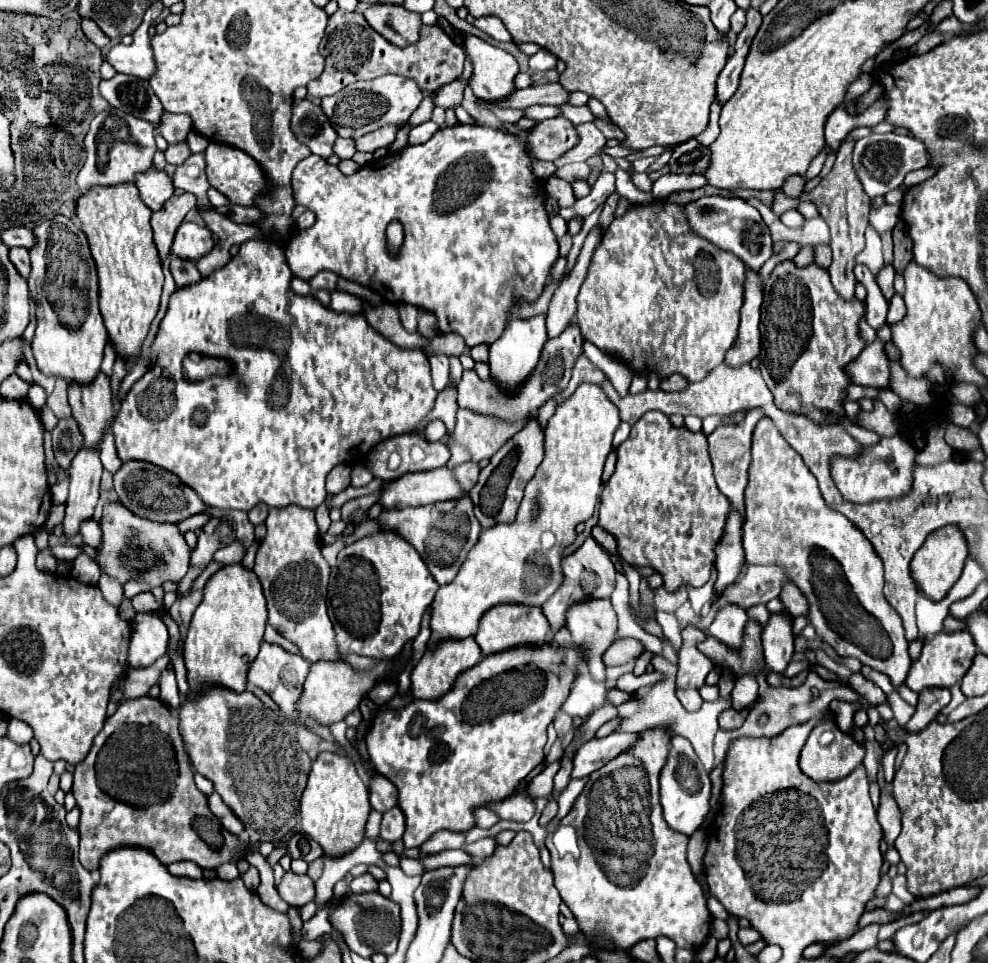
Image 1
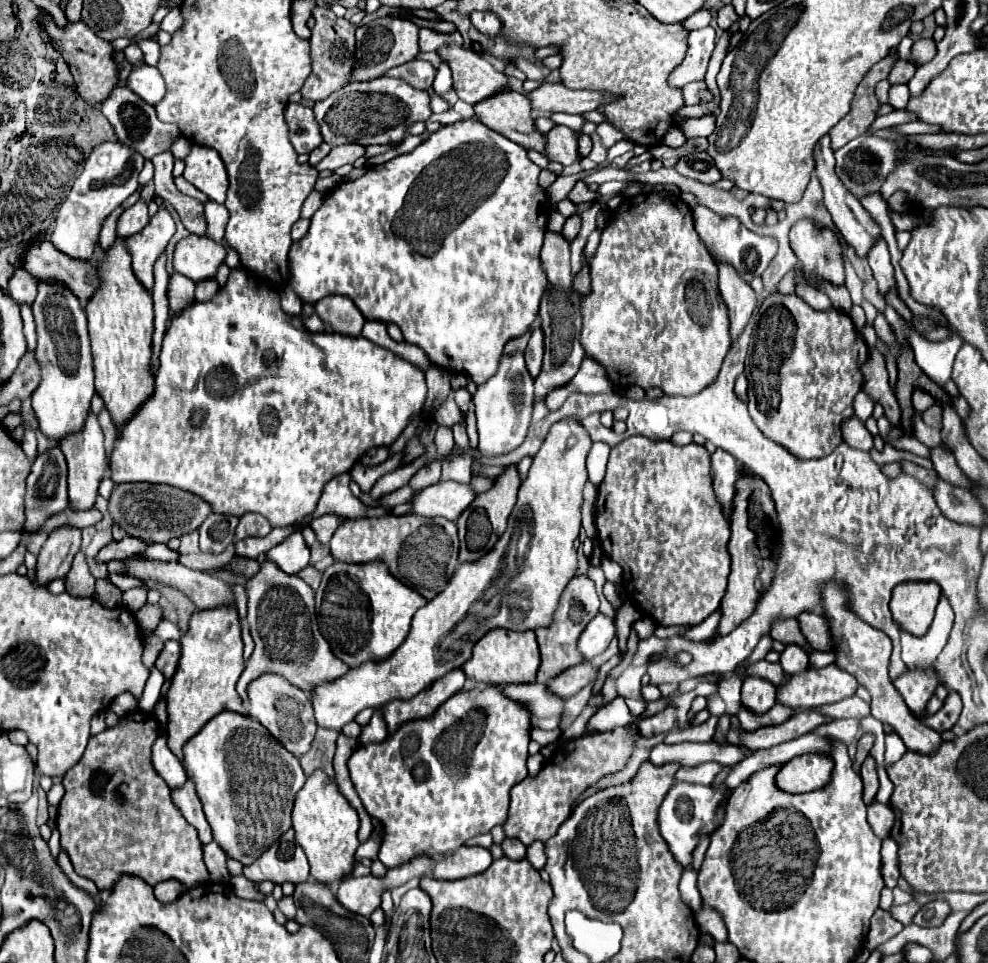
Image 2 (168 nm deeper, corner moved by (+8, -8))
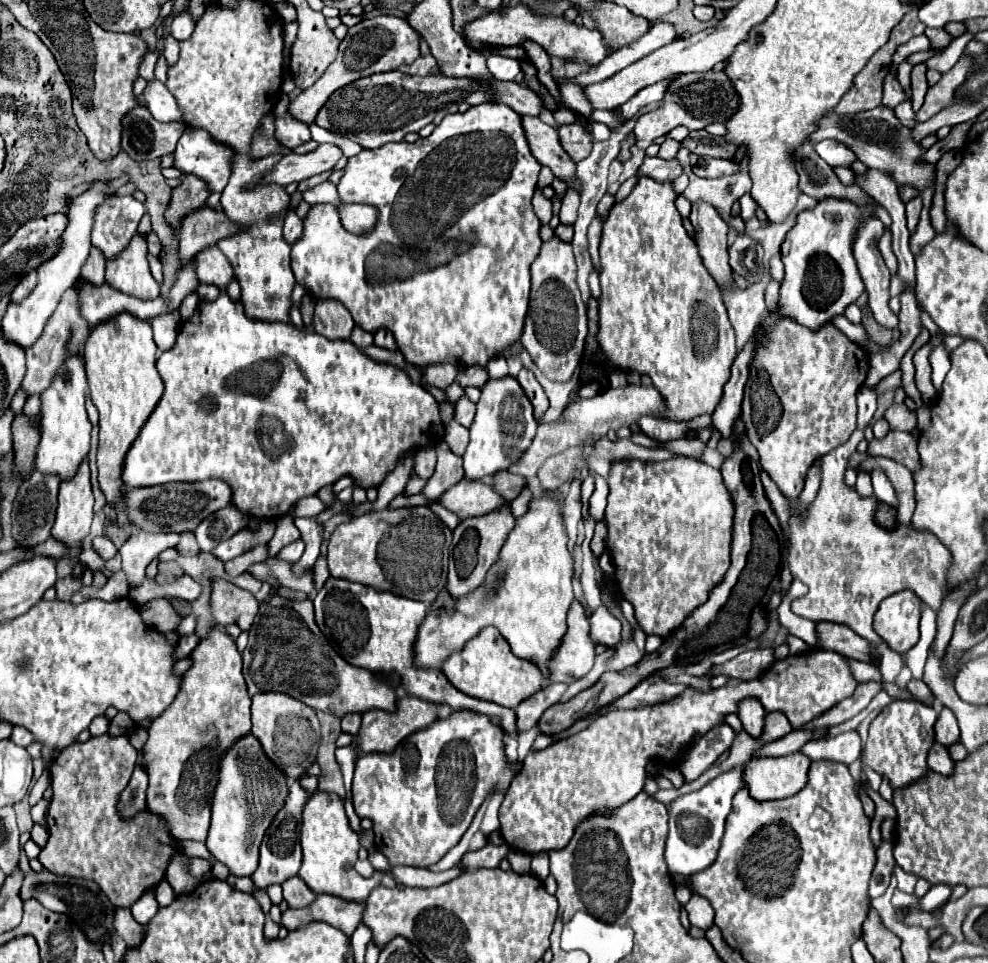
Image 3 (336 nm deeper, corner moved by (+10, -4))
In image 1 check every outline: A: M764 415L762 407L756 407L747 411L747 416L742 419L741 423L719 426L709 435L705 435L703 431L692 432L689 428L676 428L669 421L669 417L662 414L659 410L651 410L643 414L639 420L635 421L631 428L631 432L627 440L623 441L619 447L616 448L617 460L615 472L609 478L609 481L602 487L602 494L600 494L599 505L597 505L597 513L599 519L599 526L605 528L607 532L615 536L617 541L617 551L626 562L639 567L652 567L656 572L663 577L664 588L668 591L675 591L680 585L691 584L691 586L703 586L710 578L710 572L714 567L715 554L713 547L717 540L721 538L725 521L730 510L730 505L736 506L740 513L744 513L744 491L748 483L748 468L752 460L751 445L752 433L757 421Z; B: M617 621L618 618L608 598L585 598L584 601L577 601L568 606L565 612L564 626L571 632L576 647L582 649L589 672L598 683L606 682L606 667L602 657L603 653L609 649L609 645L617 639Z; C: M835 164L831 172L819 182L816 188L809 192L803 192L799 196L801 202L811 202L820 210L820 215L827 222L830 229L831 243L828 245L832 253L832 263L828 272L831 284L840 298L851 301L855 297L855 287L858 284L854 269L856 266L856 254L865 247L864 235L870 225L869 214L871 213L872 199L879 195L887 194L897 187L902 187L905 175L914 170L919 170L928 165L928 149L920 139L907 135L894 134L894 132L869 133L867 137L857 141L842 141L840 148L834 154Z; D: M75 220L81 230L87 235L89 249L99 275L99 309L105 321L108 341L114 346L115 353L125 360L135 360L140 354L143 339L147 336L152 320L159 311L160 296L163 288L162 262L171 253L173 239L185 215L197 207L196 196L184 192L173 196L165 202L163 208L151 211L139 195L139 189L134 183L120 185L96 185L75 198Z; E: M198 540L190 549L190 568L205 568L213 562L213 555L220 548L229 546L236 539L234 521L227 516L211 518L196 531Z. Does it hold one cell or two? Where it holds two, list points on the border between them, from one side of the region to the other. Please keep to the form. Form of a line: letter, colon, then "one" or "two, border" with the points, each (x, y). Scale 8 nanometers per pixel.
A: two, border (706, 436), (707, 451), (716, 486), (730, 504)
B: one
C: two, border (855, 141), (851, 150), (851, 165), (864, 192), (871, 199)
D: two, border (152, 211), (149, 222), (152, 229), (153, 244), (162, 261)
E: one

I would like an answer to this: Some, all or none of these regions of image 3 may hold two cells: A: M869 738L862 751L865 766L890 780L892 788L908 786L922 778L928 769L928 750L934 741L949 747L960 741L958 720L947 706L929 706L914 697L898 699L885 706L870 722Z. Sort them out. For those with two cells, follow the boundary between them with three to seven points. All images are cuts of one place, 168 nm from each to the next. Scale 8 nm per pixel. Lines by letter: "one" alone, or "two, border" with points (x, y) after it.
A: two, border (939, 708), (933, 725), (933, 737), (935, 740)

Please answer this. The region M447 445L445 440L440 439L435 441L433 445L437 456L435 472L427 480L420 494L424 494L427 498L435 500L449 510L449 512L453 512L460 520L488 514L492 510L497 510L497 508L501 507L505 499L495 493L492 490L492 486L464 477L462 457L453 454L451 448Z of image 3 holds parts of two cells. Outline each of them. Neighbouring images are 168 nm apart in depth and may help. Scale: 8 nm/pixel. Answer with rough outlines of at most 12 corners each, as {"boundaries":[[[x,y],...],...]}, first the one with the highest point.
{"boundaries":[[[445,440],[433,445],[435,472],[420,494],[435,500],[464,478],[462,457]],[[464,477],[435,501],[464,520],[497,510],[492,486]]]}

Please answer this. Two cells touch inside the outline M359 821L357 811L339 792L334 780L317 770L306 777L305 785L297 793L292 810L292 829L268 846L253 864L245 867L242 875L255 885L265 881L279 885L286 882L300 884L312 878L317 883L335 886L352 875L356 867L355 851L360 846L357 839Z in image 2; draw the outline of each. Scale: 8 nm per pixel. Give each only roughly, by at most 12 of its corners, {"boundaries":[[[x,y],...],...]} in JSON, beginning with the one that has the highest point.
{"boundaries":[[[321,770],[292,810],[310,877],[352,875],[359,816]],[[294,829],[268,846],[242,875],[255,885],[310,879]]]}

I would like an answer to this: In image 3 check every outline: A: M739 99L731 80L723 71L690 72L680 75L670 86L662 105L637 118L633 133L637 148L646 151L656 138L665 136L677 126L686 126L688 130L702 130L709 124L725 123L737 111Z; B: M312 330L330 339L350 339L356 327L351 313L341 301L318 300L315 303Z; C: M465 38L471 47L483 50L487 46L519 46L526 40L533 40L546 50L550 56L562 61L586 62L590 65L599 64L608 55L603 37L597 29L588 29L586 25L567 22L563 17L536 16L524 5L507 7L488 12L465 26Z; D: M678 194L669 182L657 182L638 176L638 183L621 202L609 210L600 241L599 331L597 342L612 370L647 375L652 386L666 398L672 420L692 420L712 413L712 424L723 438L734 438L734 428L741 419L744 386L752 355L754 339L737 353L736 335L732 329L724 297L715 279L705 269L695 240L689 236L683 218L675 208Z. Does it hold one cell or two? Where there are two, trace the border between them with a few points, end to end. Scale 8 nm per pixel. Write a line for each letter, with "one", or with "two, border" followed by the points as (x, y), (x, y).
A: one
B: one
C: one
D: two, border (737, 353), (730, 365), (730, 374), (712, 413)

